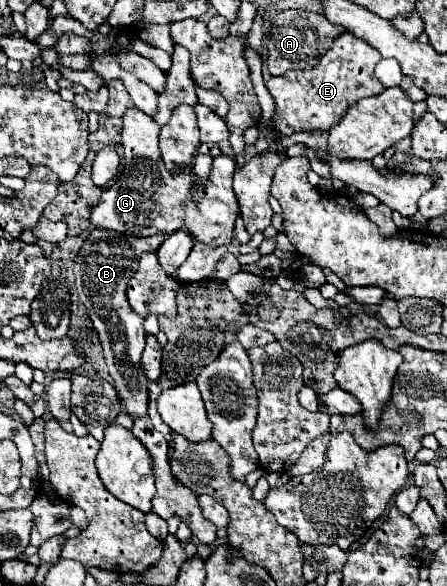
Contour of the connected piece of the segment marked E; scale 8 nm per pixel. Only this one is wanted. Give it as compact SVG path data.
M343 32L333 40L331 50L321 58L315 68L309 70L291 70L283 76L271 76L265 84L275 98L275 128L281 134L293 132L313 132L313 130L329 130L339 124L343 114L351 104L359 98L381 94L385 88L375 78L373 70L379 62L379 52L367 42L355 38L349 32Z

